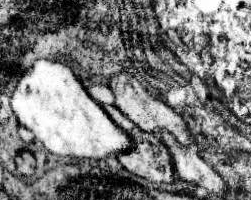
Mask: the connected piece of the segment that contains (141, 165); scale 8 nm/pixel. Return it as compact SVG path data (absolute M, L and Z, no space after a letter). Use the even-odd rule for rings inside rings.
M103 106L105 112L111 116L111 120L121 126L133 140L133 146L121 154L117 154L119 164L129 170L131 174L137 174L145 178L147 182L171 182L173 180L173 166L169 158L169 150L165 150L165 144L151 132L143 132L137 126L133 126L131 120L127 120L115 106Z

